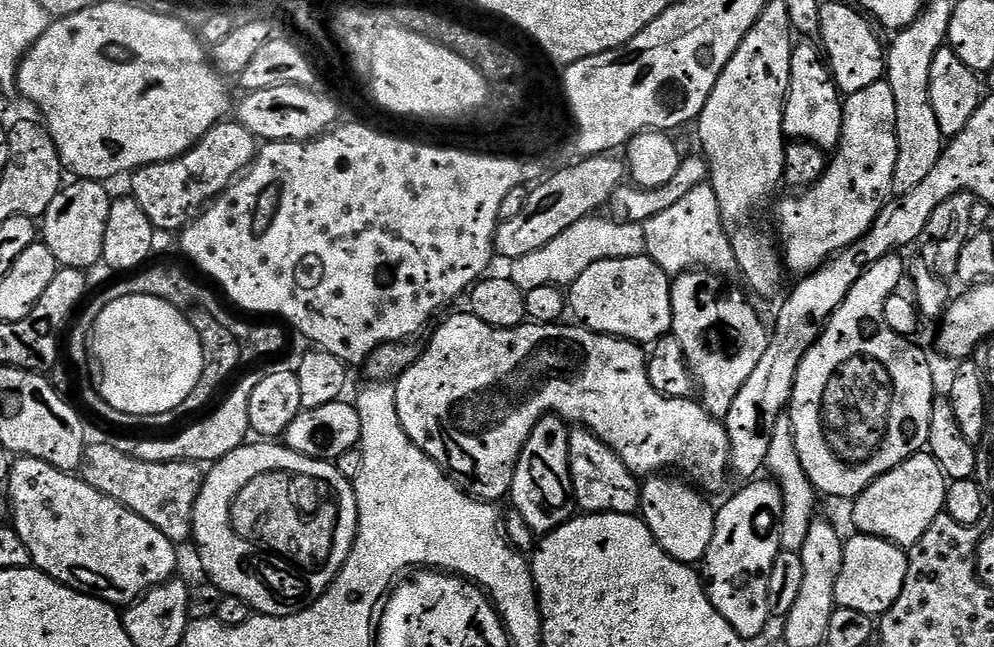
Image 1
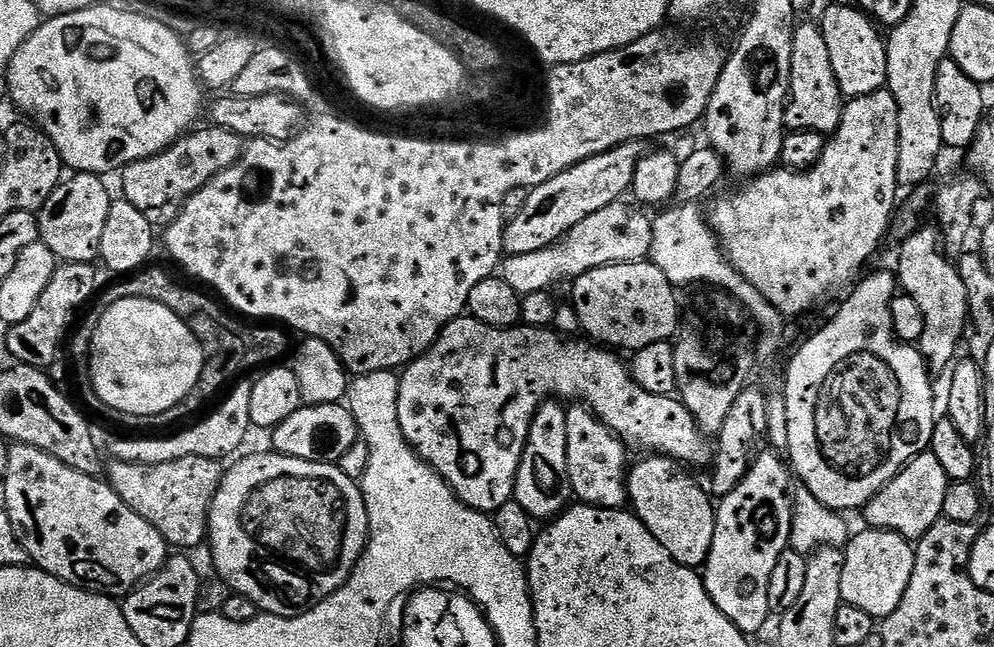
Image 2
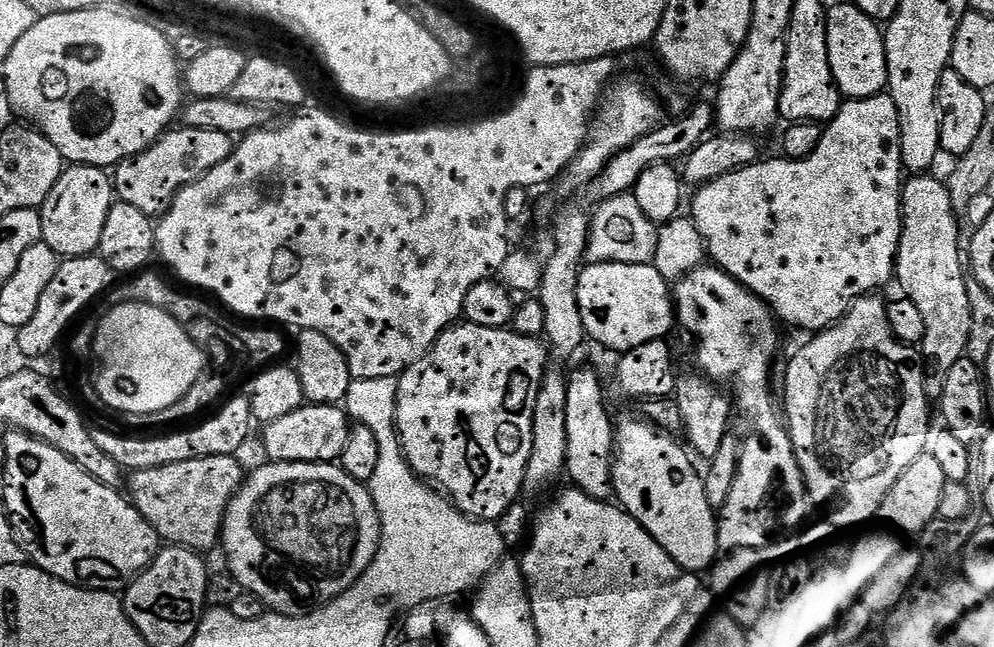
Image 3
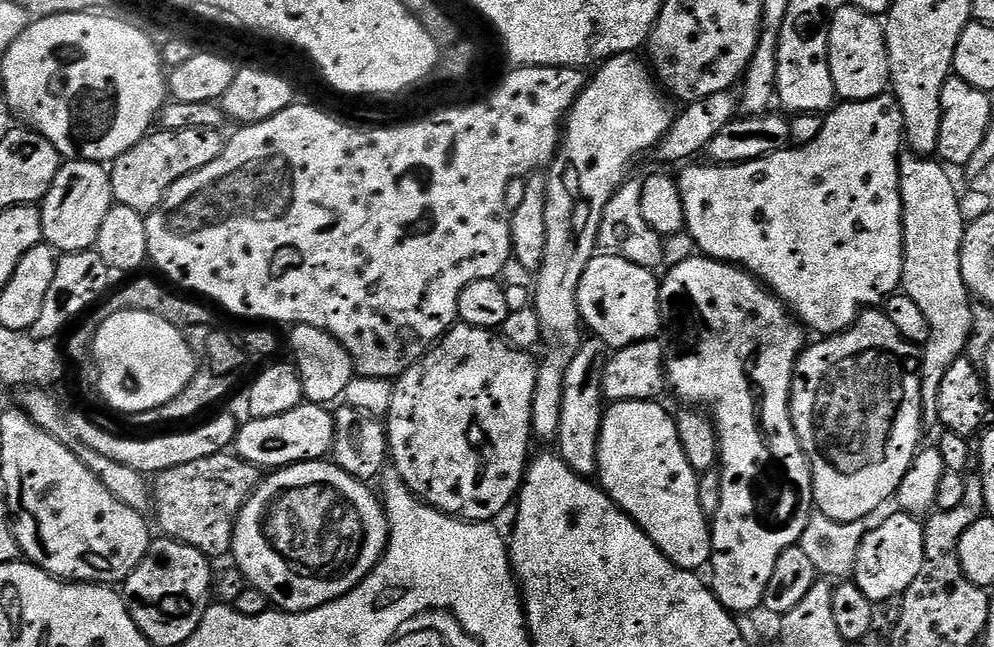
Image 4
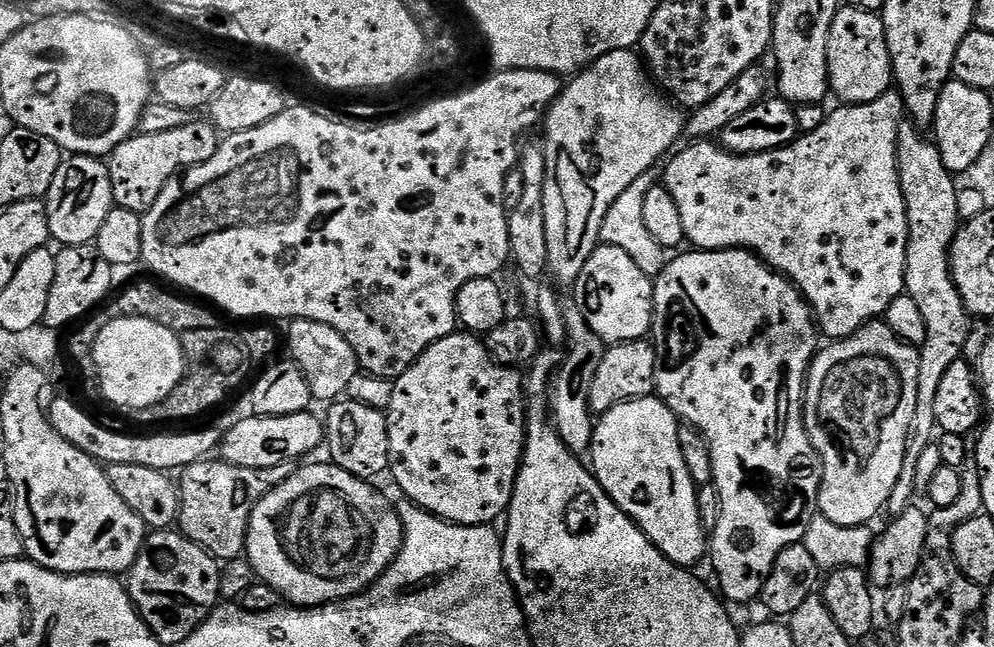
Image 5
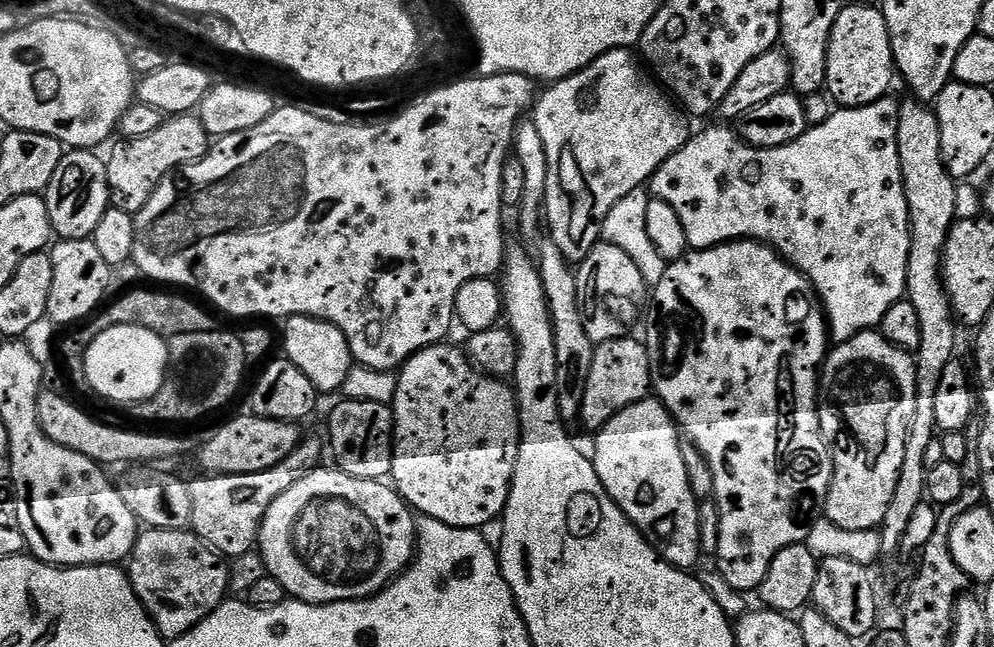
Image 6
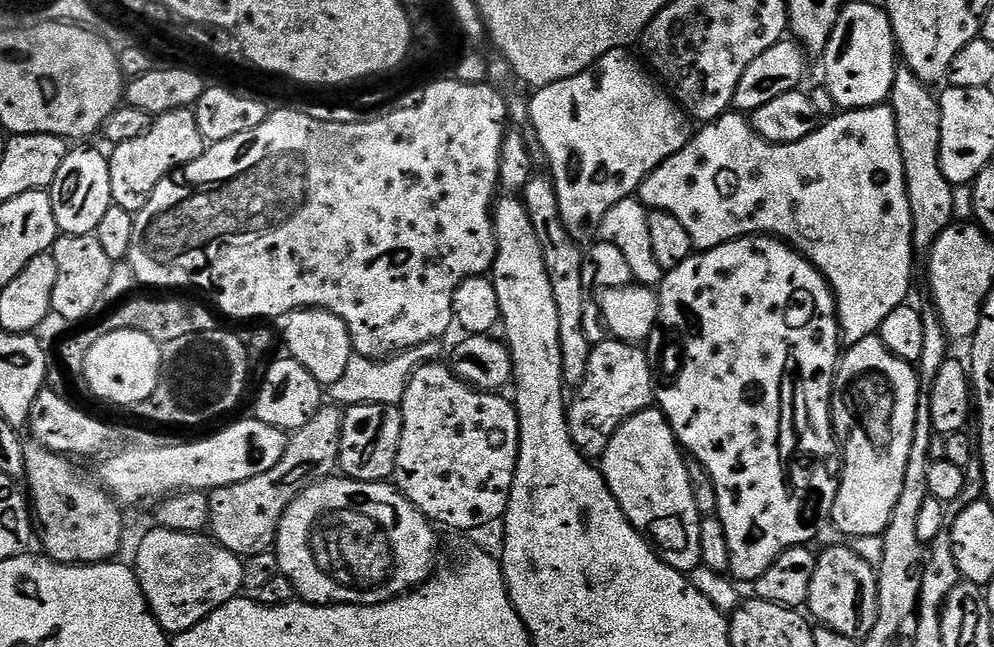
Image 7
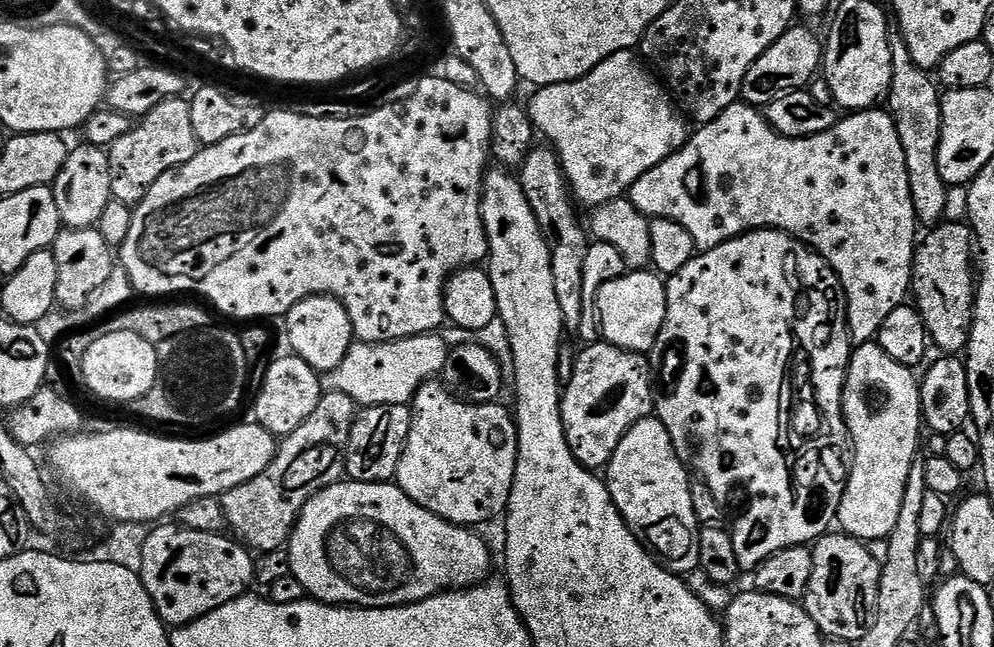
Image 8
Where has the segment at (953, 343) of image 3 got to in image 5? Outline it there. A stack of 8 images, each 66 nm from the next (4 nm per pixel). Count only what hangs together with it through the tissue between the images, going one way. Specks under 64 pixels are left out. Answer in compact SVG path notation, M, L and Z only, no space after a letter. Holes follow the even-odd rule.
M905 122L900 125L896 143L902 198L906 202L908 215L904 286L906 294L914 298L918 310L922 310L922 318L926 318L926 342L919 345L918 402L914 410L912 435L908 437L902 474L898 474L898 482L894 482L894 490L888 499L887 511L892 512L893 517L900 516L907 508L913 507L915 500L912 499L918 495L918 462L924 451L932 445L938 432L934 418L938 386L946 375L946 370L950 370L954 362L962 359L970 329L970 314L965 310L956 284L952 280L952 239L956 237L956 229L962 223L958 214L954 176L946 170L946 162L942 162L942 154L935 139L928 137L927 140L923 135L927 136L917 125Z

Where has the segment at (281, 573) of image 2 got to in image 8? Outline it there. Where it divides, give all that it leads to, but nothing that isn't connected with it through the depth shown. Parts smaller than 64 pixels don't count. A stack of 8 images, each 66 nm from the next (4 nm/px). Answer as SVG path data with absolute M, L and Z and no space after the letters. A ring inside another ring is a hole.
M348 480L323 488L306 502L286 545L288 570L302 582L311 599L329 606L397 608L403 604L417 604L440 592L474 588L489 579L492 552L476 532L479 531L452 524L418 506L418 502L411 500L395 483L363 484Z

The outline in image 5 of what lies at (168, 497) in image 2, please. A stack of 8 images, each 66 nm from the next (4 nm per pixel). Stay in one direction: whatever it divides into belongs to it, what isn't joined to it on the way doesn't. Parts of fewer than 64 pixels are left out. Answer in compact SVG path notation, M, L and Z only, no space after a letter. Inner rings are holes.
M205 458L183 469L178 476L180 490L179 531L188 540L202 546L217 561L233 560L245 555L250 518L254 506L274 486L286 482L294 471L292 464L269 468L247 468L228 464L223 458Z

